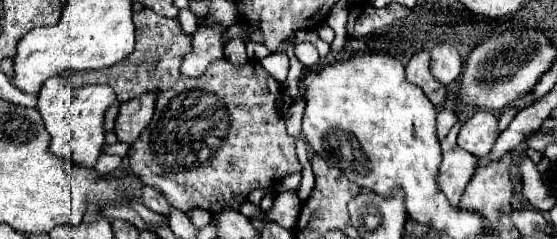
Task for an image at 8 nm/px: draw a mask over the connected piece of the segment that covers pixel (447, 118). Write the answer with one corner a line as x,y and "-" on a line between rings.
444,108
438,112
438,138
444,140
444,136
448,134
448,130
456,124
456,114
452,114
452,110

